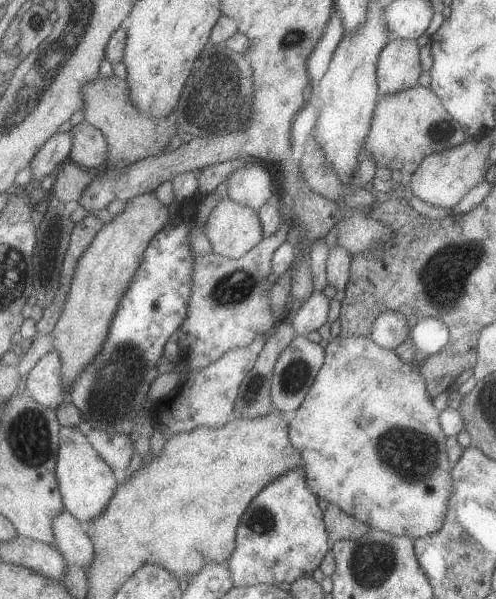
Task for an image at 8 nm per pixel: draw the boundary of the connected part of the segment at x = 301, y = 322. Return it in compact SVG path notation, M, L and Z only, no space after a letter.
M324 291L313 293L292 319L292 327L298 336L307 336L314 329L322 327L329 320L330 300Z

